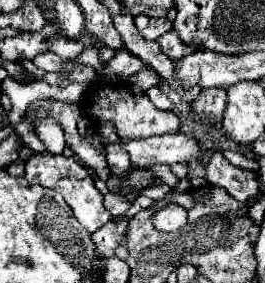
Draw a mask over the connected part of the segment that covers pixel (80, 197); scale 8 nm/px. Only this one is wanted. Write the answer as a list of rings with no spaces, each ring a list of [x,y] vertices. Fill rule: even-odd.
[[[49,152],[35,154],[31,160],[25,162],[25,178],[29,180],[29,184],[41,184],[45,188],[61,192],[65,202],[73,210],[73,216],[83,224],[83,228],[89,230],[89,234],[93,234],[97,228],[101,228],[111,218],[109,210],[103,206],[103,194],[95,188],[93,174],[77,158],[55,156]]]

